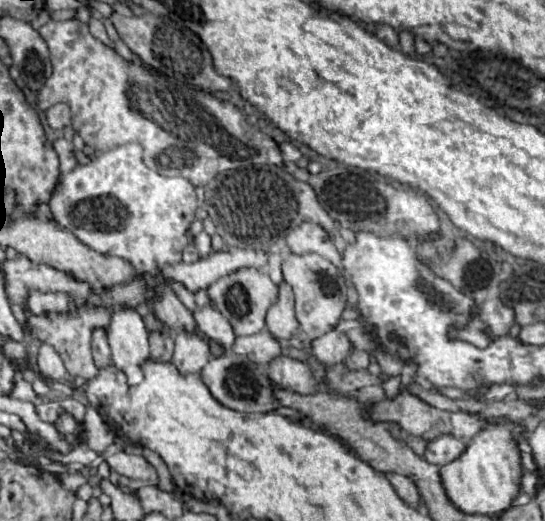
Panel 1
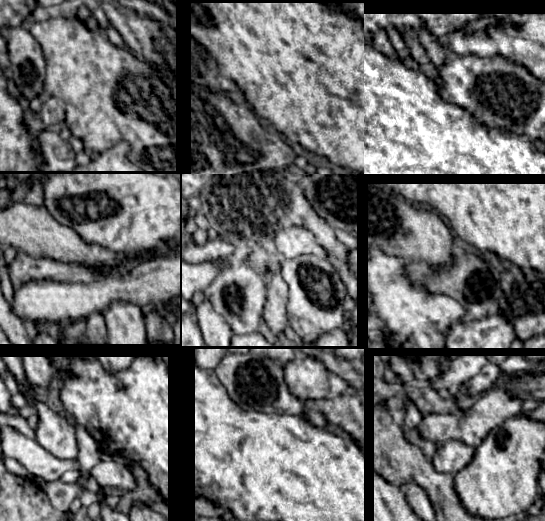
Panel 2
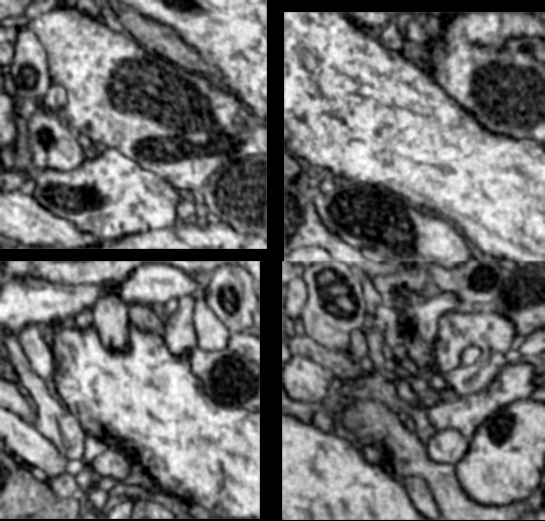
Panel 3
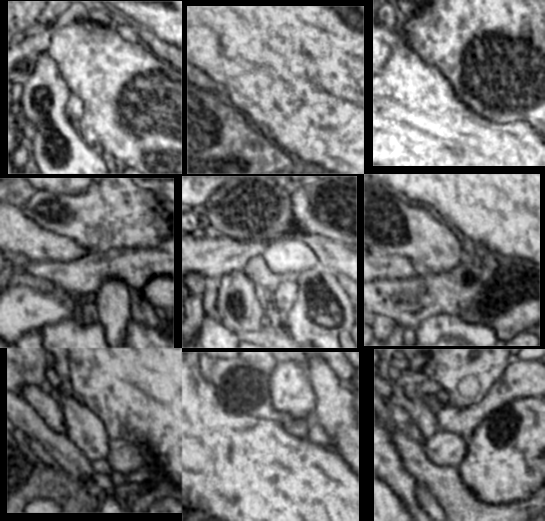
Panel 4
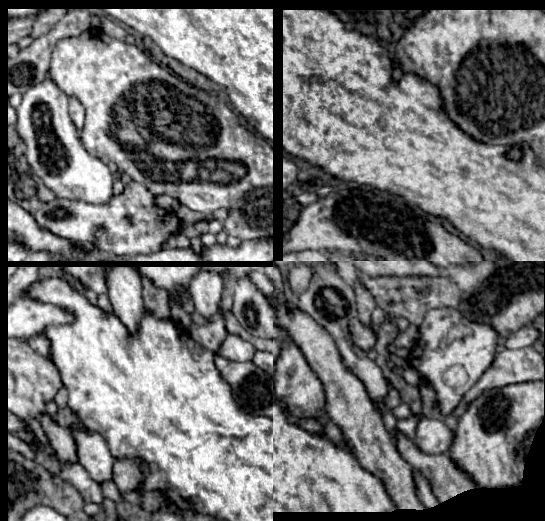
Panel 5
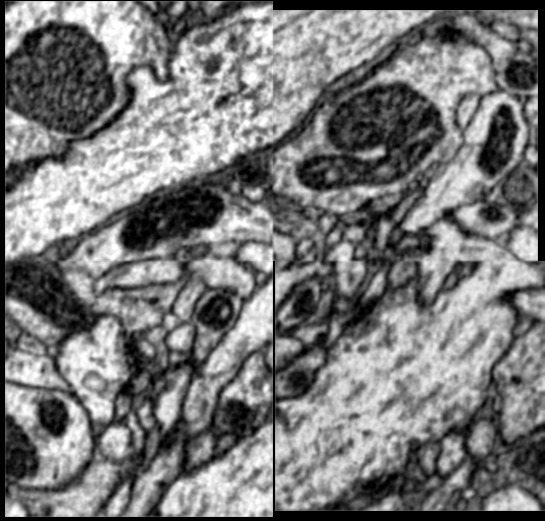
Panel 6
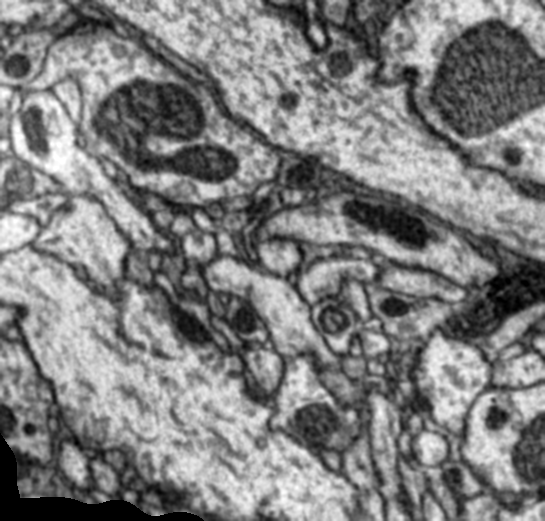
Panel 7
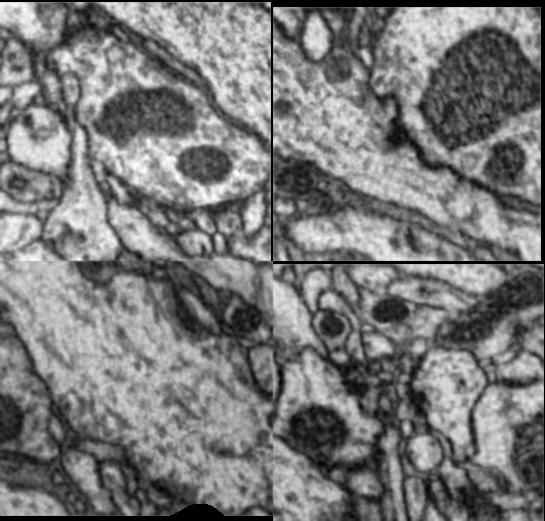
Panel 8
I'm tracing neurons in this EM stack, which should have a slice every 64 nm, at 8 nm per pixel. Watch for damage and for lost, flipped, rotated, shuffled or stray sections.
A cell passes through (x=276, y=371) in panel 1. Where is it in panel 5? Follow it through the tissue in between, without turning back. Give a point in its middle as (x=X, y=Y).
(x=296, y=385)

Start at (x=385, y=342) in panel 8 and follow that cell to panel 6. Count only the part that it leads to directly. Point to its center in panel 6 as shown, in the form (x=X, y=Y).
(x=181, y=339)

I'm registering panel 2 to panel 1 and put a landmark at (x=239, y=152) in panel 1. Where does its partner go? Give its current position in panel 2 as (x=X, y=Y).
(x=248, y=154)

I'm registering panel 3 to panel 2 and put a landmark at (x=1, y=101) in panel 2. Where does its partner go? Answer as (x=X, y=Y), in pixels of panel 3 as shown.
(x=1, y=92)

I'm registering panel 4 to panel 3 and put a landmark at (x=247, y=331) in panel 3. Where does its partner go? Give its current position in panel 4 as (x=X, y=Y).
(x=253, y=335)

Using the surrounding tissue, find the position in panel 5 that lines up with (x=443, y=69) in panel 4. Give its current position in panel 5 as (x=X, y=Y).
(x=444, y=88)

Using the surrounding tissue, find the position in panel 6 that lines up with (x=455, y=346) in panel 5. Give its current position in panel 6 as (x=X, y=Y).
(x=93, y=351)

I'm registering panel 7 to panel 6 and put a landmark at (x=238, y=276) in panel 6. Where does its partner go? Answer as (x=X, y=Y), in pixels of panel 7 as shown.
(x=311, y=281)

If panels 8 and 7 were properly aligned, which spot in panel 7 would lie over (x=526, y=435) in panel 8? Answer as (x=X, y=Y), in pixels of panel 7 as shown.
(x=528, y=432)

